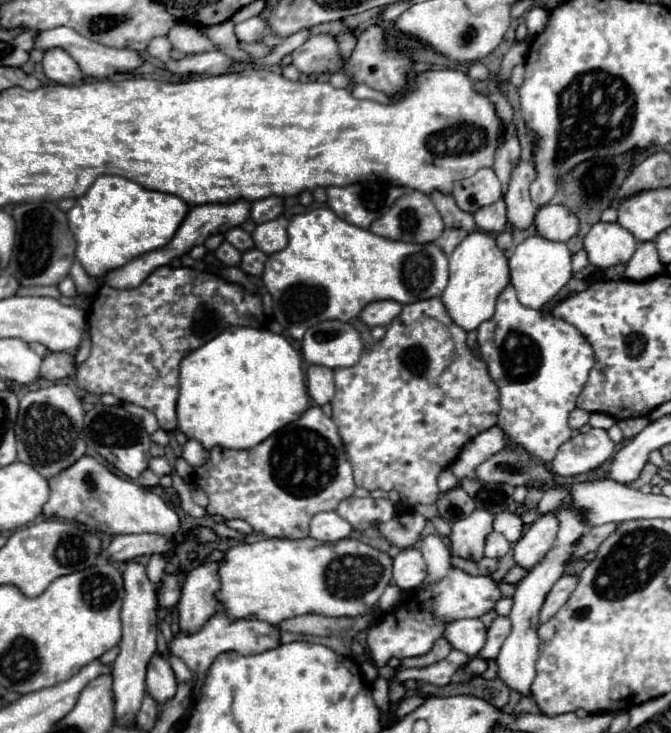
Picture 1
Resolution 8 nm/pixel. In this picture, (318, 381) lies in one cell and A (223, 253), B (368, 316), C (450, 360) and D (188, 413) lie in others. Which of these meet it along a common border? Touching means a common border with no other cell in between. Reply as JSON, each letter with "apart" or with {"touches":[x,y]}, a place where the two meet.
{"A":"apart","B":"apart","C":{"touches":[334,386]},"D":{"touches":[306,386]}}

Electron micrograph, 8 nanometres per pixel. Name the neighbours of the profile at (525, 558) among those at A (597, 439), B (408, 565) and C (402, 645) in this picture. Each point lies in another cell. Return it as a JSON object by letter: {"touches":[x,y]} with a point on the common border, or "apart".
{"A":"apart","B":"apart","C":"apart"}

